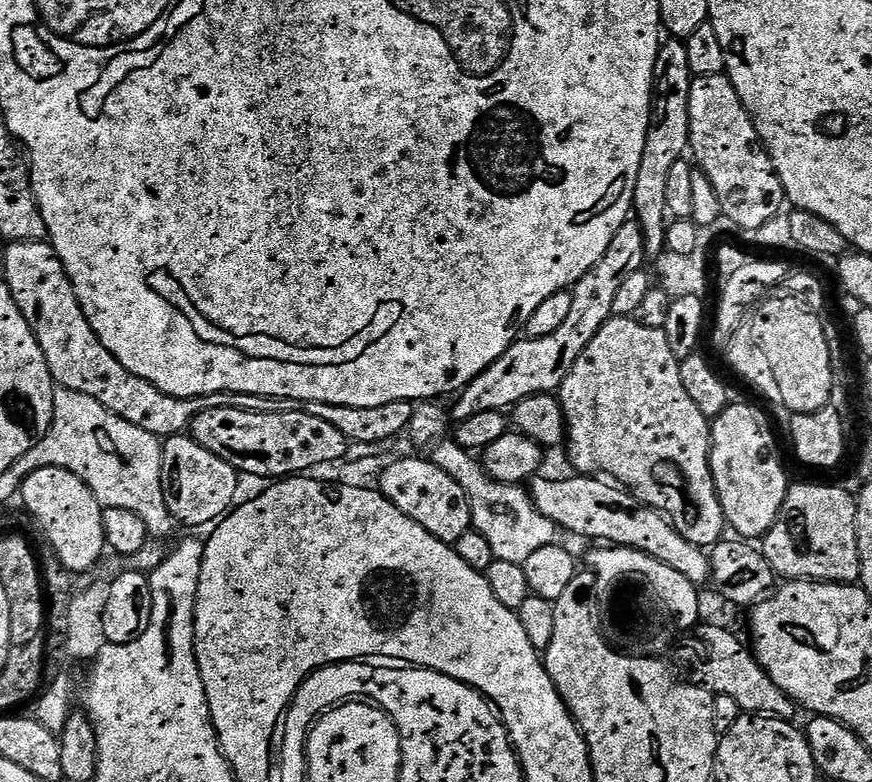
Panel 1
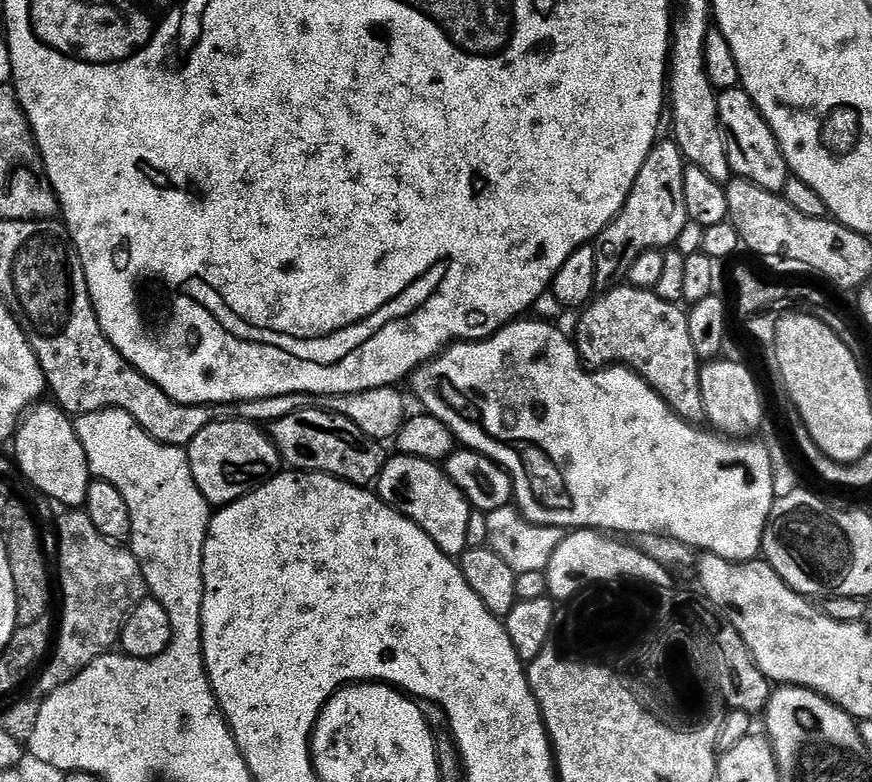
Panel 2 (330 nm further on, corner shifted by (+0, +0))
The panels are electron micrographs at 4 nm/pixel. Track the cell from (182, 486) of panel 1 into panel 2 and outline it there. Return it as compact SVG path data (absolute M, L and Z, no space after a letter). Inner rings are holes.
M215 420L188 443L186 451L194 482L212 506L241 500L261 482L277 475L282 464L280 452L265 429L245 420Z

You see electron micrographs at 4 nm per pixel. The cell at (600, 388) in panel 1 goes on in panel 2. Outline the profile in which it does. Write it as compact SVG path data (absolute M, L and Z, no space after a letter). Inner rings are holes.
M612 286L605 292L608 293L605 296L597 295L579 313L580 325L576 328L576 336L574 332L574 343L581 361L592 370L603 370L609 366L630 368L660 395L674 415L683 418L703 417L704 407L700 389L702 362L694 354L694 344L690 342L687 311L679 303L666 302L656 295L655 291L647 288Z

